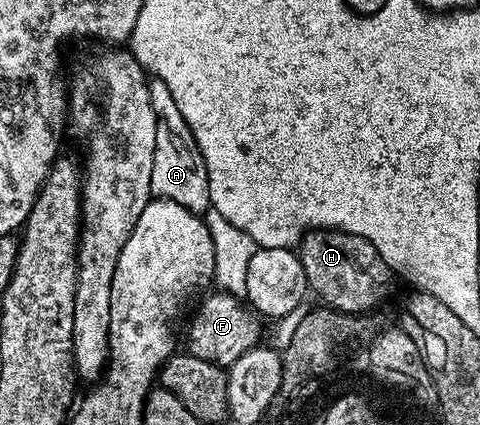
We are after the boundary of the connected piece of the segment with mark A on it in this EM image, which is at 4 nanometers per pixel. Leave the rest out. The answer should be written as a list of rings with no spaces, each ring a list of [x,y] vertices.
[[[151,79],[149,87],[152,109],[158,116],[151,178],[153,195],[159,200],[176,202],[193,212],[205,213],[210,208],[208,170],[204,166],[204,158],[196,146],[192,130],[188,122],[184,122],[184,114],[180,114],[172,94],[168,94],[168,86],[164,86],[164,82]]]

